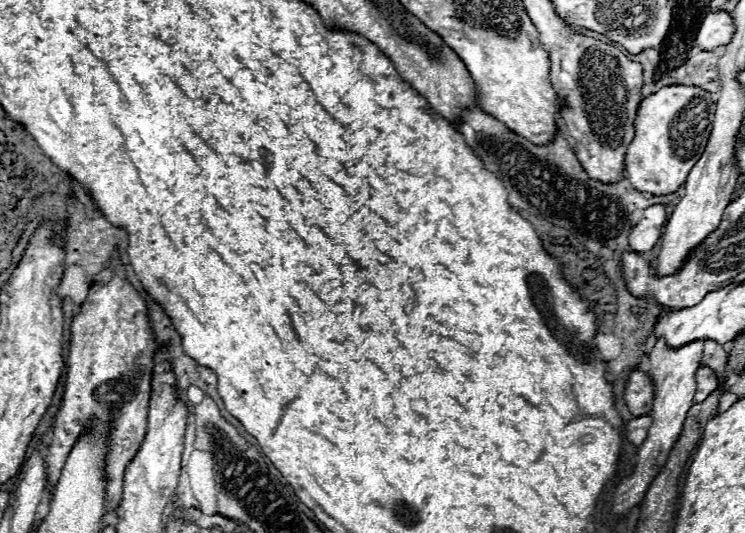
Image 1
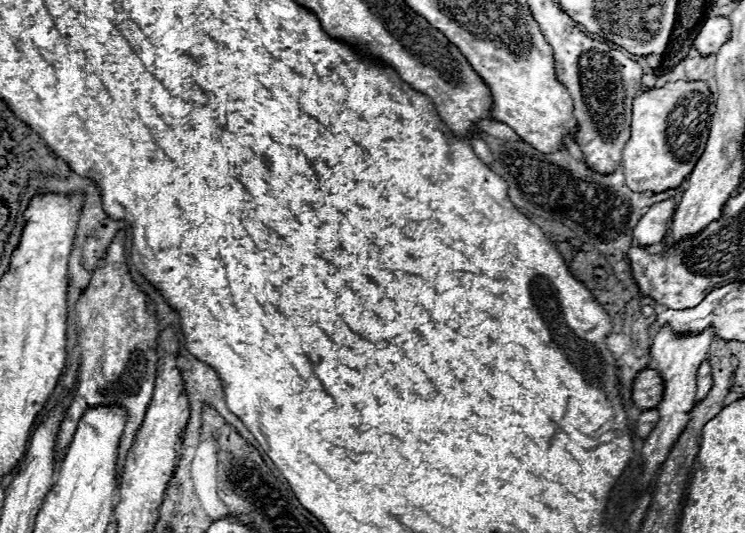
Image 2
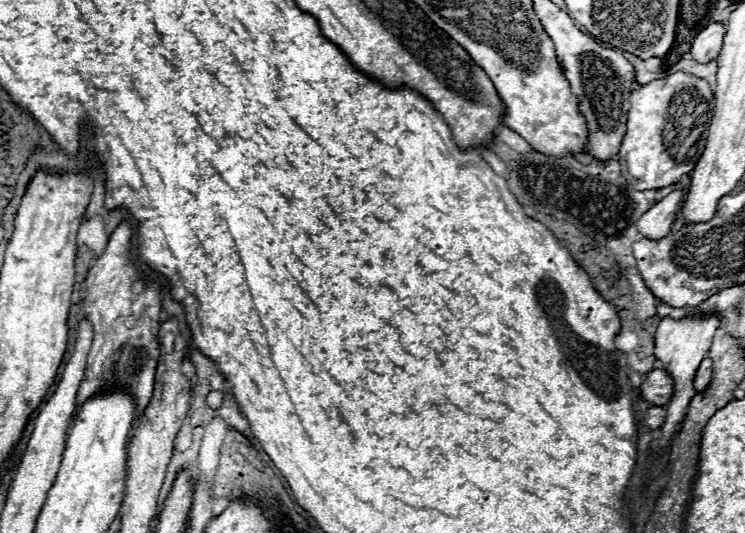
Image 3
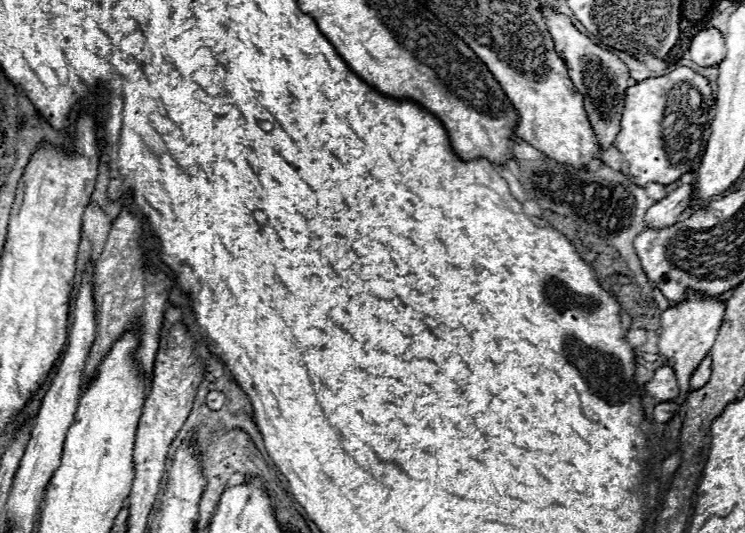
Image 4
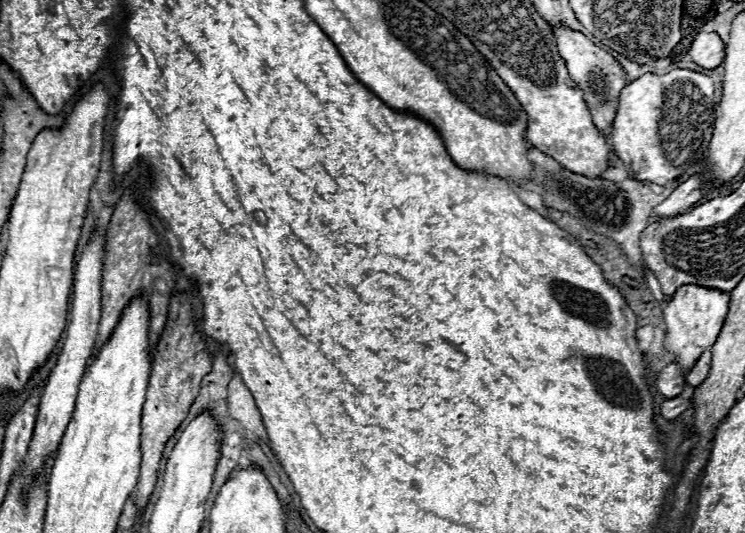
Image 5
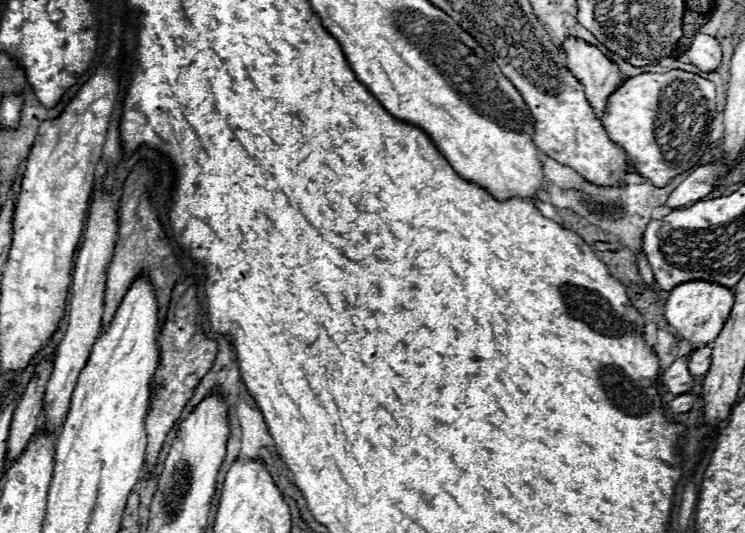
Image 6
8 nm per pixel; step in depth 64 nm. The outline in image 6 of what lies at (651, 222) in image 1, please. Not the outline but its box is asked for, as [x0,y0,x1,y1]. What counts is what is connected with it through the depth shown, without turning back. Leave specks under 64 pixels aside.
[664,160,728,208]

